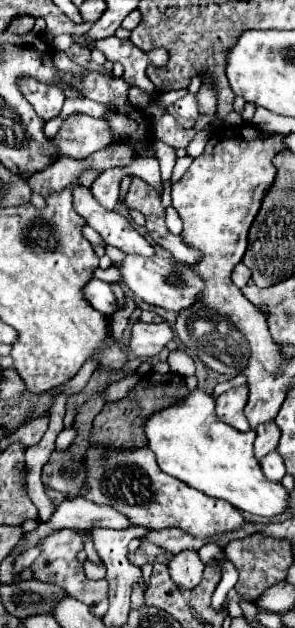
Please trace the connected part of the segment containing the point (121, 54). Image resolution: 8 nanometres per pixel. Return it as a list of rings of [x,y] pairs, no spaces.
[[[118,37],[108,39],[90,39],[90,49],[98,49],[112,63],[120,63],[124,67],[122,76],[131,86],[138,87],[148,95],[156,97],[156,85],[146,77],[146,65],[163,67],[168,62],[168,52],[164,48],[156,48],[150,53],[142,53],[132,41],[122,41]]]

